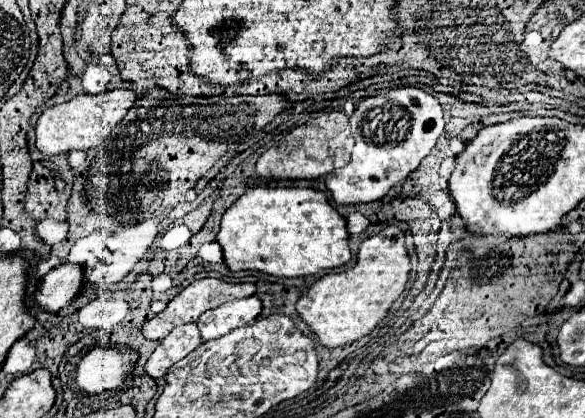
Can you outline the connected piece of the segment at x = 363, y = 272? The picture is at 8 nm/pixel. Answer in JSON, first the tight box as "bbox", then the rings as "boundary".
{"bbox":[296,225,410,347],"boundary":[[[390,225],[378,235],[362,241],[358,263],[342,273],[322,275],[296,303],[300,319],[312,329],[324,347],[340,347],[368,335],[388,313],[406,287],[410,259],[404,247],[404,233]]]}

